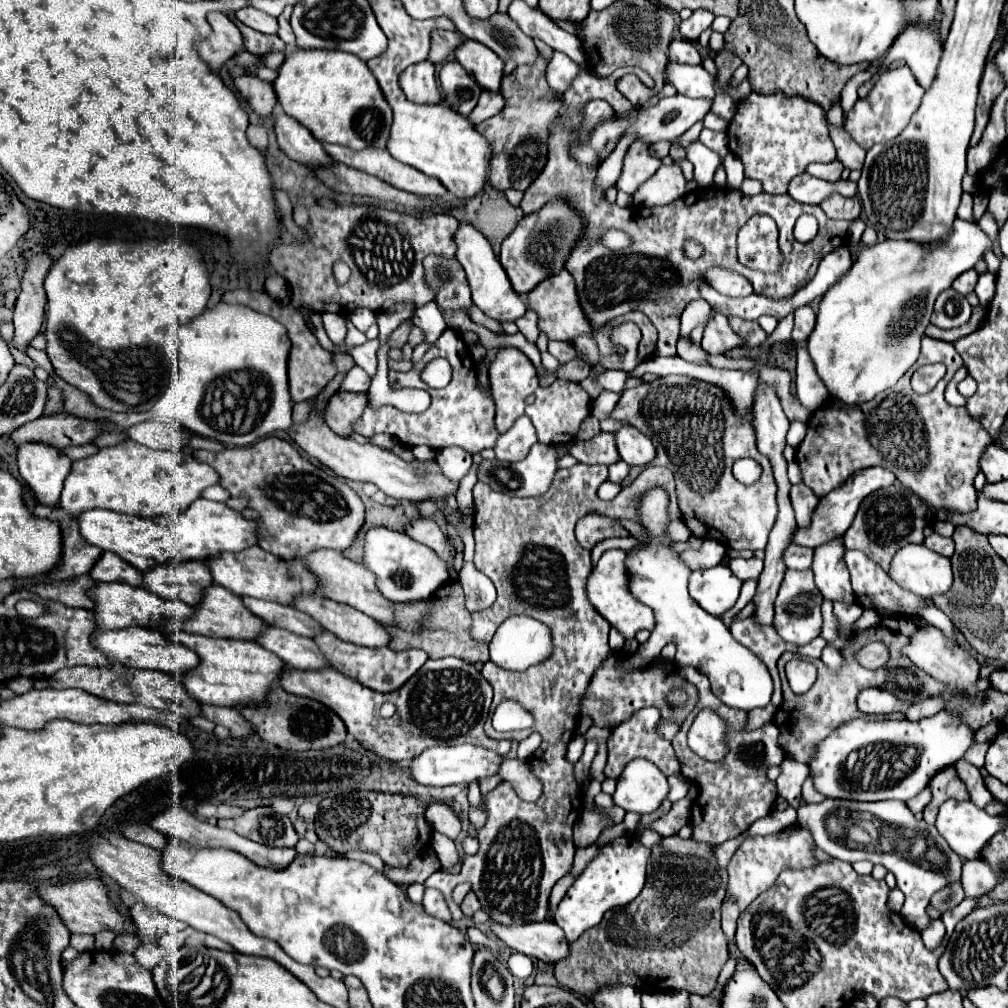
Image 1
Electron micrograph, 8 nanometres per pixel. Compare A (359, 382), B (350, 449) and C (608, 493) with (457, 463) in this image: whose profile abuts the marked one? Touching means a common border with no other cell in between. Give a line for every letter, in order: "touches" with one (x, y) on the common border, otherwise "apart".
A: apart
B: touches (442, 472)
C: apart

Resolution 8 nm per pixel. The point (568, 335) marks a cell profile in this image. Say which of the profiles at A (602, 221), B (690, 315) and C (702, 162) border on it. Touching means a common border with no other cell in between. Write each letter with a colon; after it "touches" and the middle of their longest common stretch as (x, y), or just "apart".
A: touches (579, 305)
B: apart
C: apart

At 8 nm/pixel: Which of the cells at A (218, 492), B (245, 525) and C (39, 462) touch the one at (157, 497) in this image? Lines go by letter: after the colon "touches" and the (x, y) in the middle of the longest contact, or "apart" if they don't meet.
A: touches (207, 487)
B: touches (139, 515)
C: touches (63, 482)

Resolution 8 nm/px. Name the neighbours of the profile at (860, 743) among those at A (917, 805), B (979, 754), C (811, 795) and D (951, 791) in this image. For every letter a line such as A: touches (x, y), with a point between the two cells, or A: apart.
A: touches (917, 794)
B: touches (968, 748)
C: touches (816, 787)
D: touches (939, 771)

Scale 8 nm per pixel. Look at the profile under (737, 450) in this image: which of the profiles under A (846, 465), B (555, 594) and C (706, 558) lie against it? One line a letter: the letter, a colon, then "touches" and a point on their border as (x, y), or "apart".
A: apart
B: touches (677, 496)
C: touches (716, 540)

